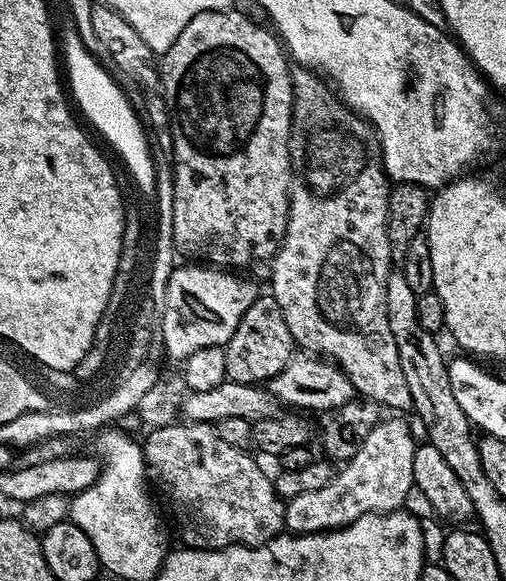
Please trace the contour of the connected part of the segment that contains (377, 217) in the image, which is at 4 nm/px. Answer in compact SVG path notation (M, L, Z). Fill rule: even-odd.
M304 68L298 69L293 74L293 129L289 135L289 156L296 178L289 192L289 219L285 225L285 234L281 237L281 245L278 246L276 254L271 259L271 267L273 266L273 271L269 274L270 280L273 281L271 296L277 301L283 312L283 320L287 320L287 328L291 328L294 343L302 351L316 355L322 354L328 361L335 362L351 380L354 391L362 399L369 399L385 408L395 405L396 402L408 403L407 380L403 376L403 368L399 364L399 356L395 348L395 336L391 332L387 320L387 280L391 273L391 267L389 267L391 251L385 221L387 220L387 200L391 189L391 179L385 173L385 166L381 162L381 147L372 125L337 101L330 87L314 71Z

